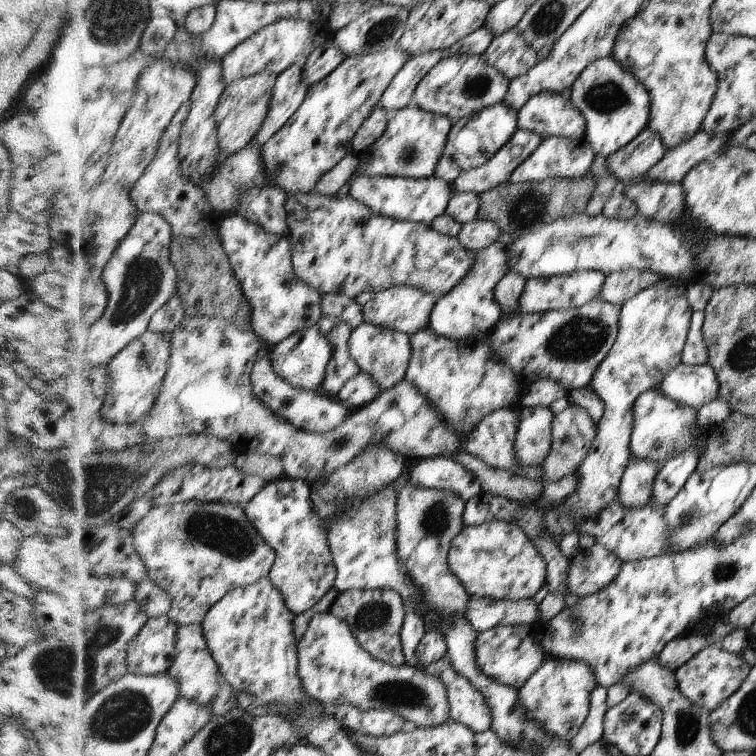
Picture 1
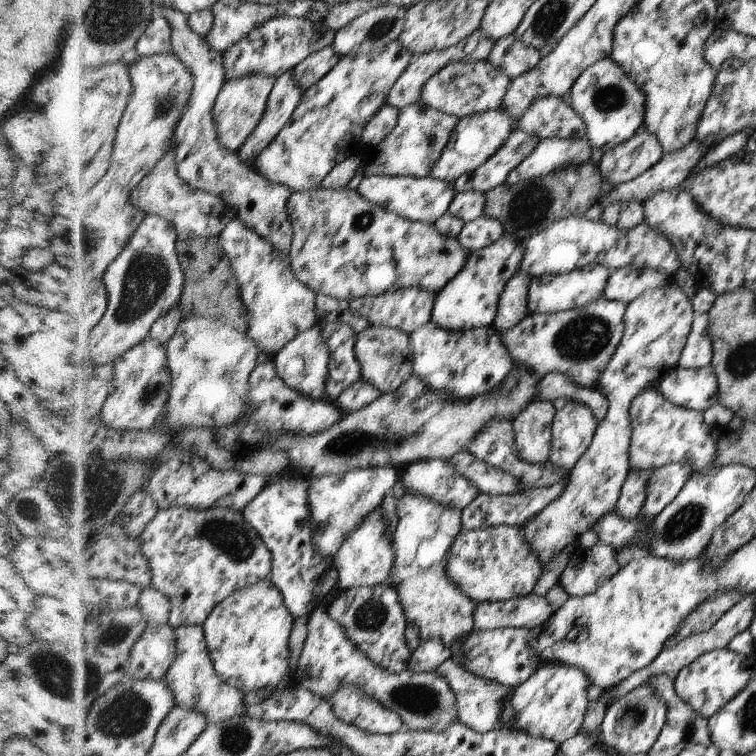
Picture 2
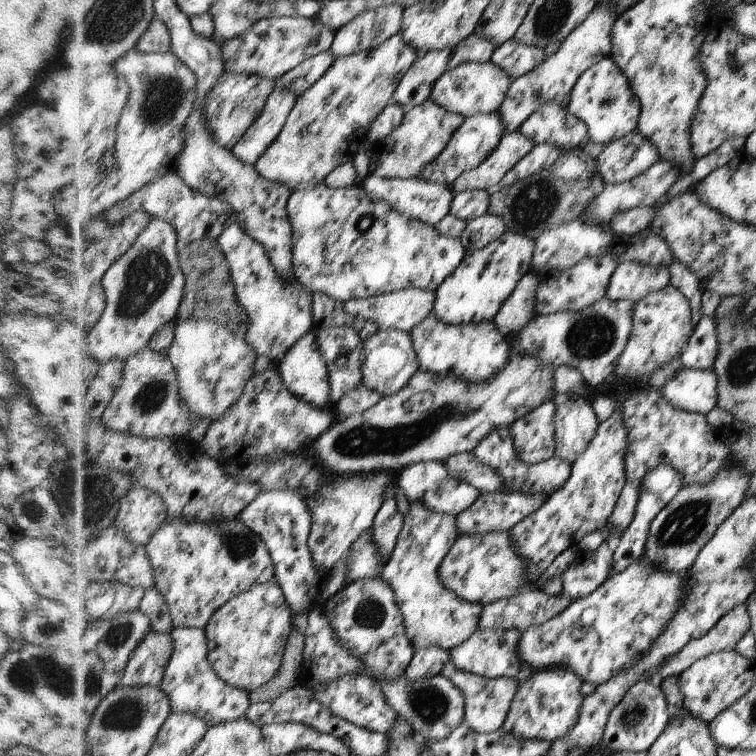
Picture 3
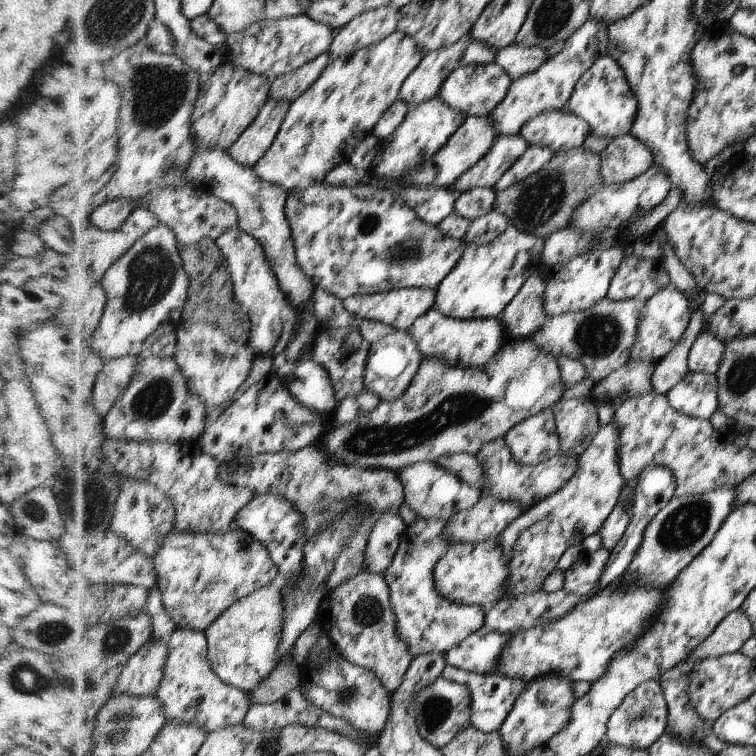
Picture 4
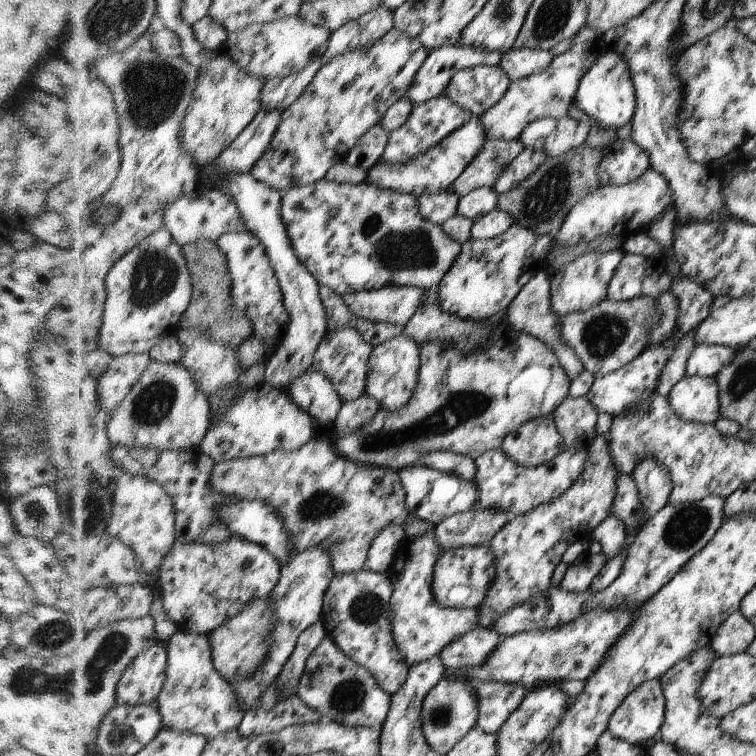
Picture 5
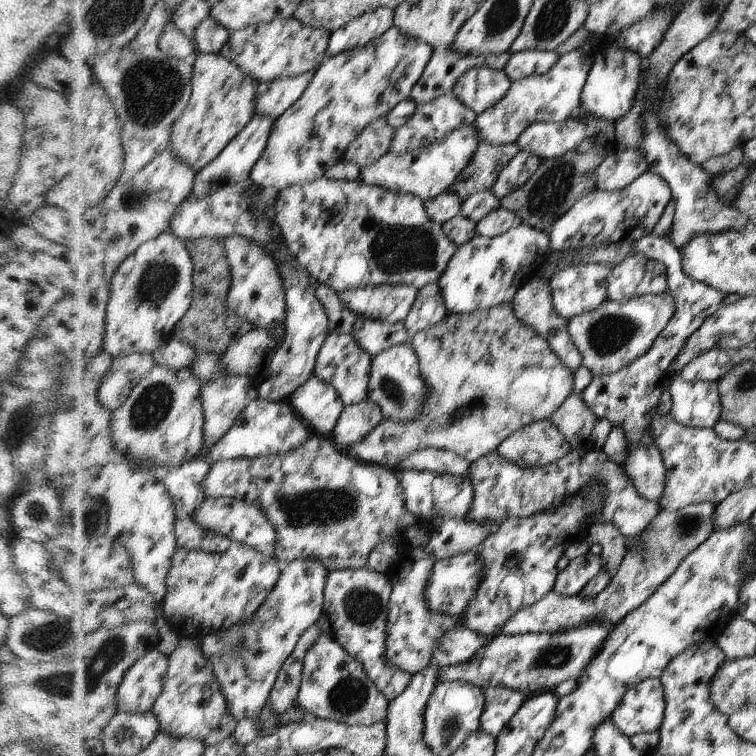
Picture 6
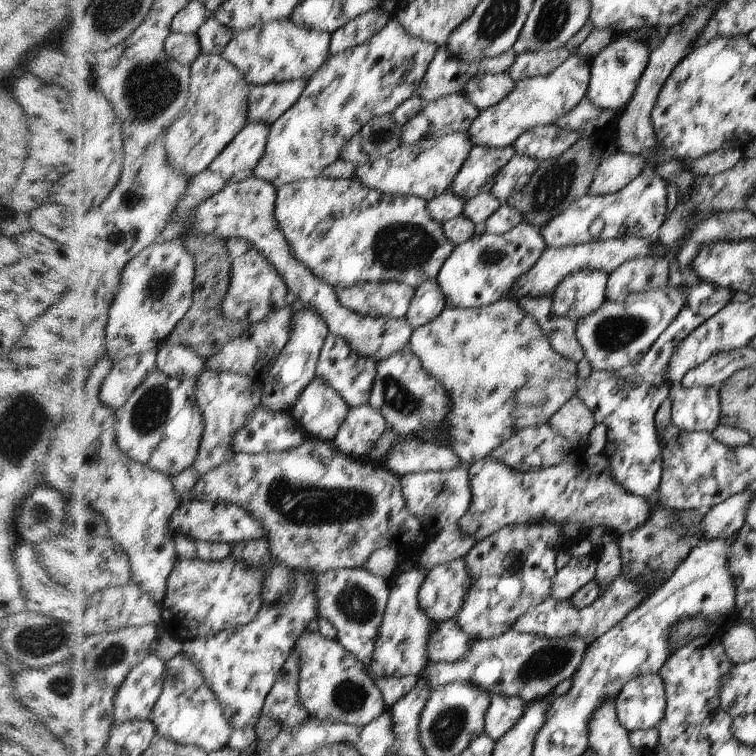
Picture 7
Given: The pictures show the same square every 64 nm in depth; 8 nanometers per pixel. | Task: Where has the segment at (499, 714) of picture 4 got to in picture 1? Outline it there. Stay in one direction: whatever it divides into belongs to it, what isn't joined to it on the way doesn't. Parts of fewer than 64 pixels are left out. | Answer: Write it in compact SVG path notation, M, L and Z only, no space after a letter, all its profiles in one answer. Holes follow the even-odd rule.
M442 657L432 665L424 666L426 674L436 675L445 683L448 692L448 705L451 707L450 720L468 726L481 733L491 729L492 712L480 690L472 686L466 676L458 674L450 658Z

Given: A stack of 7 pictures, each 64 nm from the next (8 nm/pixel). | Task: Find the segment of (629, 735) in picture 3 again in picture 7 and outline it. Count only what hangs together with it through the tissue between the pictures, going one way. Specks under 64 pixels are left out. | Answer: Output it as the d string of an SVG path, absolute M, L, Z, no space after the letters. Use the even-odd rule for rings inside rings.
M642 674L626 682L615 700L618 720L630 734L634 730L656 729L665 716L668 698L660 674Z

